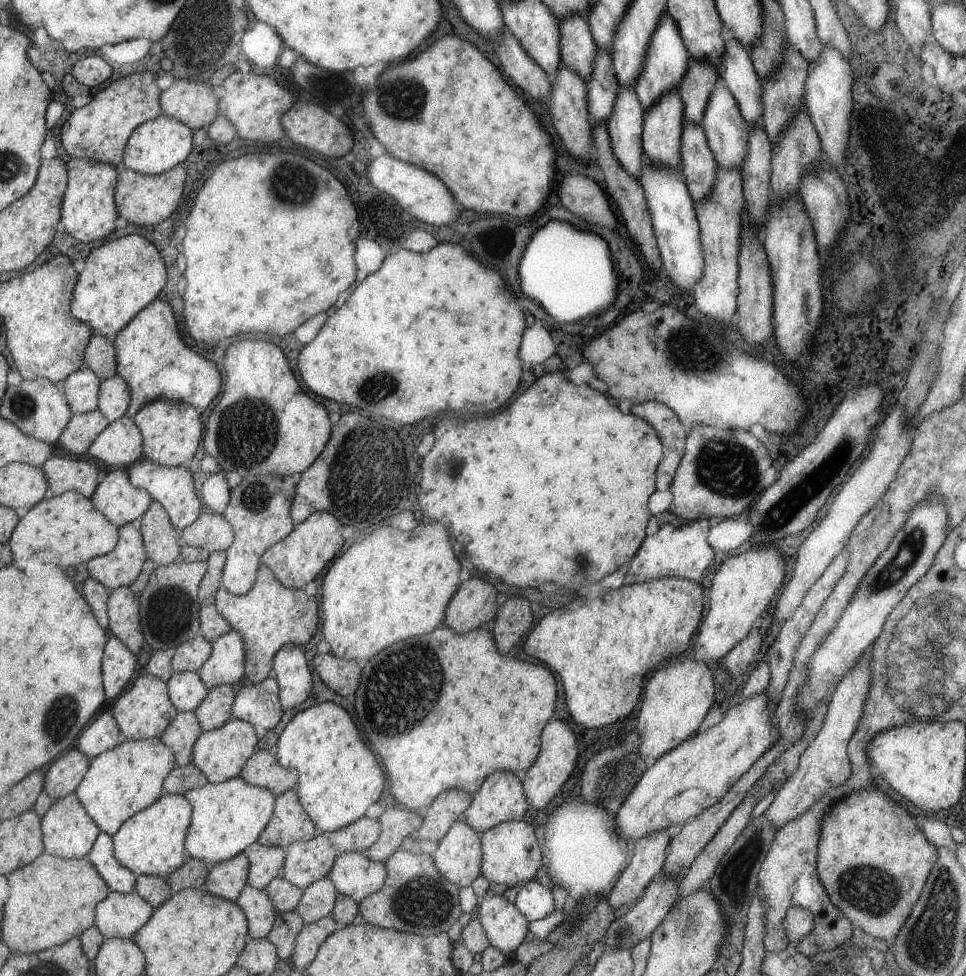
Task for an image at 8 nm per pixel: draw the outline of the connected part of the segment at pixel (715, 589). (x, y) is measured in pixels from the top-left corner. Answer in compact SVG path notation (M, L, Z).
M747 545L735 556L728 557L719 566L711 578L711 592L709 592L709 610L697 628L697 638L693 644L693 660L698 663L711 665L723 658L741 639L744 639L752 630L753 622L759 616L765 616L765 608L769 604L773 594L783 582L783 558L779 556L779 551L773 546L751 547Z

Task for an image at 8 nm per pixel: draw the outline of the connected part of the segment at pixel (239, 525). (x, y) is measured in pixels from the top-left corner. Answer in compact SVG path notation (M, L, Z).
M273 473L249 475L239 480L237 486L231 489L229 502L221 514L234 532L231 546L224 550L226 559L220 582L227 592L234 595L249 592L257 576L261 553L293 530L289 509L299 479L300 474L288 477Z

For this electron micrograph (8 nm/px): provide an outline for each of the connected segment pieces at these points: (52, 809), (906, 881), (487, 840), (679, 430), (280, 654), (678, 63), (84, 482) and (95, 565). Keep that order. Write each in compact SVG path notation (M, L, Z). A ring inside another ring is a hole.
M69 793L52 802L40 818L40 831L44 851L62 859L83 859L100 833L99 827L89 818L75 793Z
M874 786L841 797L827 810L821 820L816 871L829 900L853 926L865 934L885 941L896 938L937 860L936 848L927 842L914 816Z
M505 821L480 833L482 850L480 873L488 882L516 887L535 878L542 864L542 852L537 845L533 826L523 821Z
M659 402L631 406L629 412L651 424L651 428L657 433L662 444L662 457L656 468L655 488L657 491L668 490L684 453L686 435L683 425L670 408Z
M281 645L272 658L271 673L278 684L278 699L283 710L301 704L311 692L311 672L299 646Z
M667 12L660 15L658 25L650 35L643 70L634 86L636 97L644 112L648 111L664 94L677 90L689 64L689 56L684 50L677 26Z
M51 455L40 469L46 476L49 495L60 495L72 490L89 498L97 486L97 468L84 458L73 460Z
M125 523L118 527L117 544L104 555L89 559L85 566L88 576L110 591L128 587L145 559L145 547L137 523Z

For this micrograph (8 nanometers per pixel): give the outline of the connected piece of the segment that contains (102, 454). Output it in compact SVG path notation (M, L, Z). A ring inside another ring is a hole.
M125 415L108 425L91 441L86 455L107 464L123 467L143 457L142 436L135 423Z

